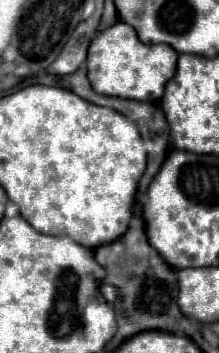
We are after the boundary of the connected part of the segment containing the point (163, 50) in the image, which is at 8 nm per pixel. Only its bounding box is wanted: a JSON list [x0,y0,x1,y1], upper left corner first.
[88,21,178,101]

